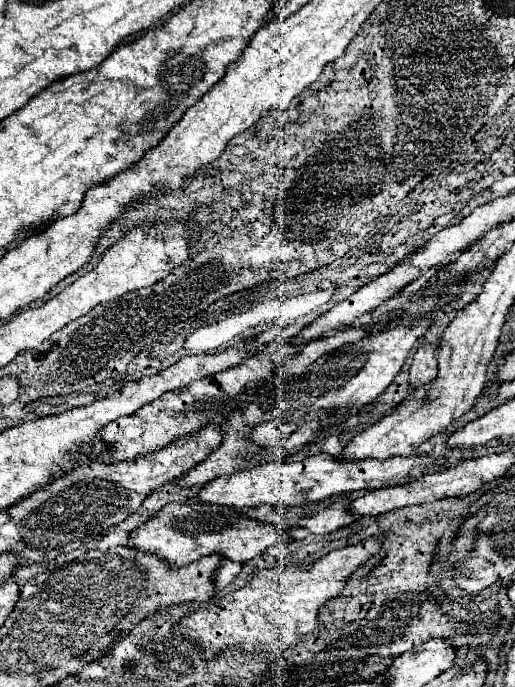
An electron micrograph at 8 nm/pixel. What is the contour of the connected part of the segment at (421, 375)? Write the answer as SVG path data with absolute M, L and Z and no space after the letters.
M421 344L413 356L413 364L409 370L409 384L413 388L429 384L437 374L437 362L435 362L435 346L433 344Z

